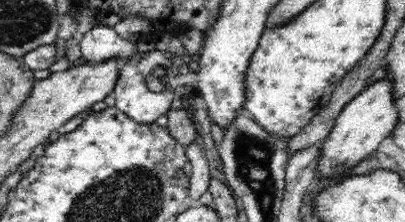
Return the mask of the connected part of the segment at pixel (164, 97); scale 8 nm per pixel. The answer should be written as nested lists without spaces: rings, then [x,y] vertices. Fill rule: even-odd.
[[[156,49],[150,52],[136,53],[124,64],[116,78],[116,87],[113,91],[116,97],[115,106],[138,123],[155,123],[160,116],[167,114],[171,109],[170,105],[176,98],[171,91],[153,92],[151,84],[147,82],[148,74],[154,72],[159,64],[162,64],[160,56],[162,56],[162,52],[158,52]]]

